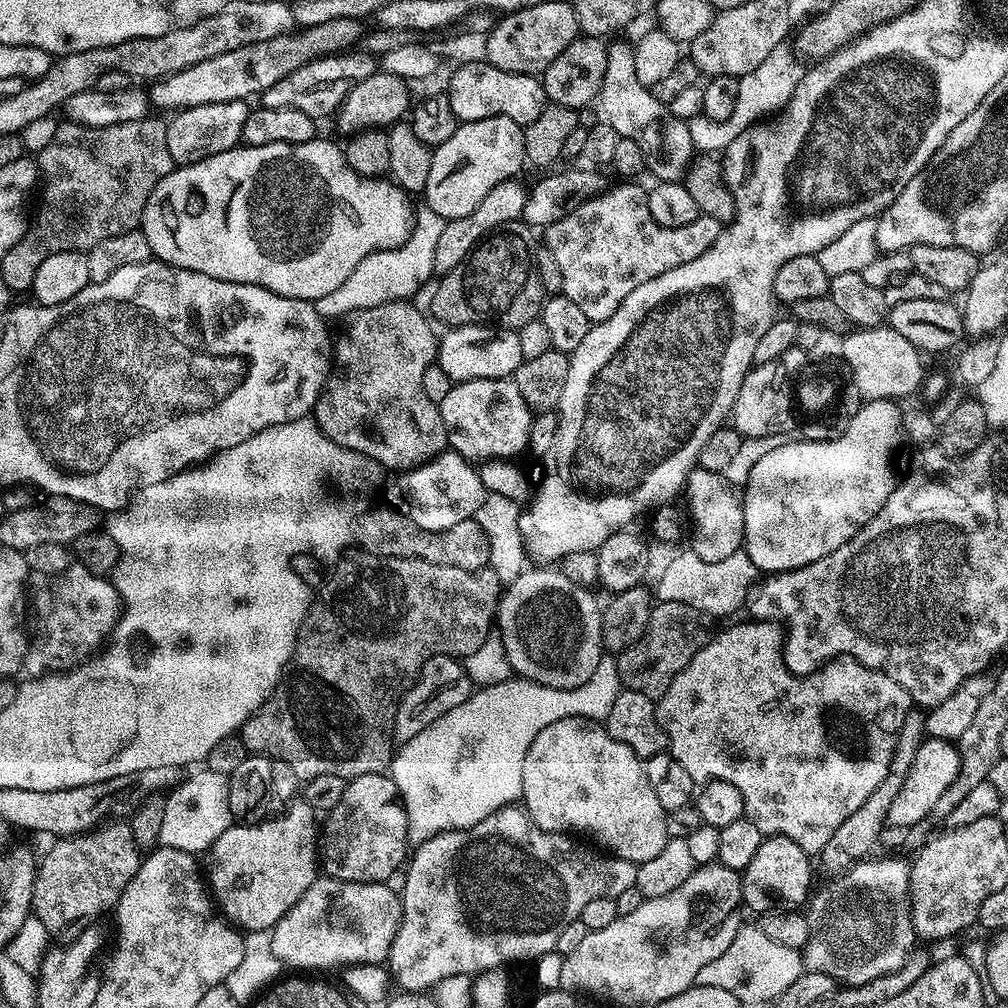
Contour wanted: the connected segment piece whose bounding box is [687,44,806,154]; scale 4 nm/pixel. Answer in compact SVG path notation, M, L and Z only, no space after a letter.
M787 45L775 47L757 69L738 78L737 103L728 119L707 119L701 114L687 121L693 149L702 154L722 152L734 138L751 127L755 123L754 120L768 111L778 112L787 107L806 71L805 67L803 65L801 67L798 63L800 62L796 59L795 53Z

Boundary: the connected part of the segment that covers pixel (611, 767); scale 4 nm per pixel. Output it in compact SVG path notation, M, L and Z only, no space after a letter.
M581 716L574 718L562 718L561 721L554 722L553 725L546 727L531 743L526 753L526 760L522 769L522 807L528 813L528 817L534 821L538 827L547 832L589 832L595 843L599 845L605 853L616 856L619 860L629 860L631 864L642 865L650 862L650 858L657 856L662 851L662 846L666 846L666 842L670 839L666 830L666 822L668 821L668 813L664 811L663 806L658 802L654 790L650 790L650 782L646 782L646 774L644 773L644 761L634 754L634 750L630 750L630 746L622 746L622 742L618 742L608 732L607 727L601 726L597 721L587 720Z

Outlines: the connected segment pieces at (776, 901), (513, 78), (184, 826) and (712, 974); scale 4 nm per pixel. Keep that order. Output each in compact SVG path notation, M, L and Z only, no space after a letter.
M785 836L763 837L758 852L742 871L742 900L755 914L794 912L809 903L812 888L812 864L809 853Z
M485 61L474 62L458 69L446 91L450 106L454 110L457 121L481 120L491 116L514 118L521 126L534 122L538 114L542 114L546 97L544 85L535 75L527 76L517 72L498 70L498 66Z
M207 770L194 773L189 780L188 777L181 779L167 793L164 805L166 814L162 817L160 844L165 848L193 854L207 853L213 842L234 823L228 805L228 777Z
M755 923L731 933L732 941L714 962L702 966L698 970L696 984L702 986L718 986L718 990L730 990L734 998L746 1003L766 1002L772 1004L787 990L805 971L804 957L797 949L786 946L782 942L774 942Z

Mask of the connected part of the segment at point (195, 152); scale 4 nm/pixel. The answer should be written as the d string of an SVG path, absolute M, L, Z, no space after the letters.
M248 100L210 102L193 108L182 108L167 121L166 147L170 149L173 165L202 162L214 154L237 147L242 141L242 126L250 111Z

